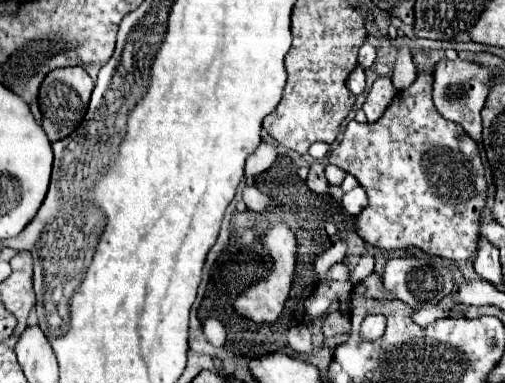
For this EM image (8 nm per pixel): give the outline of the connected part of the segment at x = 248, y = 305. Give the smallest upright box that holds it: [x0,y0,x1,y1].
[235,223,297,323]

